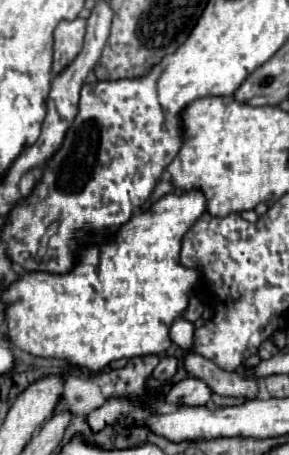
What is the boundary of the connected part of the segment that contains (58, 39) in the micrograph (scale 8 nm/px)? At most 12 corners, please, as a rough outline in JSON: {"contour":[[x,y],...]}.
{"contour":[[84,19],[54,31],[52,73],[64,71],[82,49]]}

